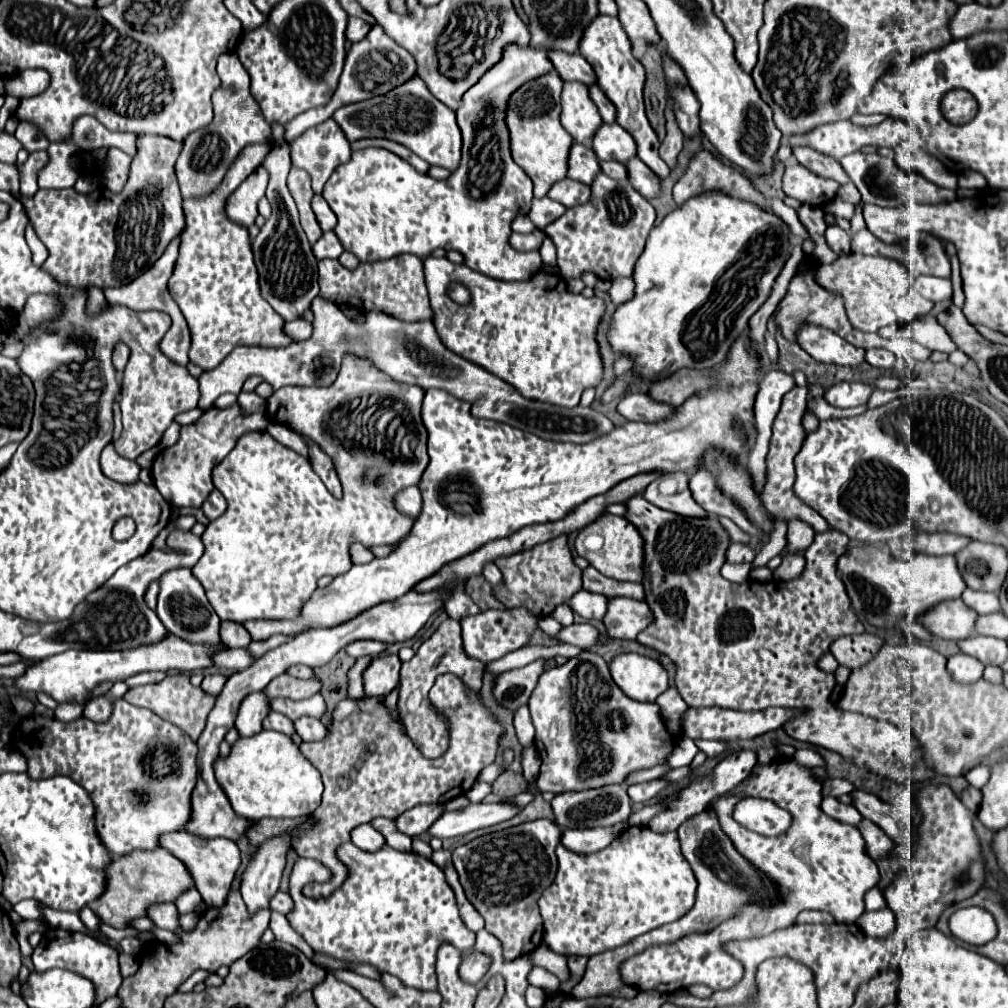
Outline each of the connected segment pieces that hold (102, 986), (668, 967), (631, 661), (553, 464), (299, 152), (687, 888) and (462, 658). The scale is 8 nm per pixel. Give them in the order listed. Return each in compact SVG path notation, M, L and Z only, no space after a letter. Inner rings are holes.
M49 927L43 933L43 939L39 947L33 951L33 965L37 973L49 971L49 969L67 969L77 975L83 975L93 981L95 991L97 991L97 1005L105 1001L107 997L115 995L121 987L121 969L119 969L119 953L111 949L105 943L97 943L93 937L85 933L73 933L73 931L63 931L63 929L53 929Z
M781 759L769 765L757 765L753 775L737 785L733 795L721 799L713 809L721 821L723 831L731 837L735 847L747 857L765 877L773 879L787 889L787 901L775 907L743 907L737 915L703 935L687 935L673 945L659 945L631 957L621 965L627 969L627 985L637 989L659 989L661 993L675 993L679 989L689 989L691 985L707 985L713 991L735 987L741 981L743 967L737 963L723 945L728 941L763 937L773 931L791 927L803 909L827 911L837 923L855 923L865 911L865 893L877 885L879 871L873 859L865 851L865 841L857 827L831 819L819 809L821 803L821 783L809 773L807 767L795 763L795 759ZM747 795L771 799L777 805L793 813L793 825L787 833L779 837L761 837L753 831L743 829L731 819L733 805Z
M639 653L615 655L609 669L621 691L635 701L655 701L669 687L663 665Z
M745 337L745 339L737 339L737 341L733 343L733 349L729 351L727 359L725 359L725 361L719 365L719 369L717 369L717 379L719 379L719 381L717 381L717 385L713 385L713 389L707 389L703 395L701 395L701 393L691 395L691 397L689 397L669 419L665 419L665 421L659 421L659 423L627 423L627 425L623 425L623 427L615 427L611 433L607 433L607 435L603 435L603 437L597 437L595 441L589 441L589 443L585 443L585 445L545 441L545 439L539 439L539 437L533 435L533 433L527 433L527 431L509 427L509 425L499 423L499 421L477 419L477 417L471 415L471 405L469 405L469 403L465 403L465 401L453 397L453 395L449 395L447 391L429 389L429 391L425 393L425 399L423 399L421 419L423 419L423 425L425 425L427 435L429 435L427 447L429 447L429 459L431 459L431 461L429 461L429 465L427 465L427 469L425 469L425 473L423 473L423 477L421 477L421 483L419 483L419 489L421 489L421 493L423 493L423 509L421 509L421 513L419 513L419 517L417 517L417 523L413 525L409 537L405 537L391 555L387 555L387 557L383 557L383 559L373 559L373 561L367 563L367 565L353 565L347 573L337 575L325 589L317 589L317 591L311 595L311 599L305 603L299 619L295 619L295 621L247 621L247 623L245 623L245 629L251 633L253 641L257 641L257 639L267 639L267 637L271 637L271 635L275 635L275 633L295 635L295 633L303 633L303 631L317 629L317 627L335 627L335 625L339 625L339 623L343 623L343 621L353 619L355 615L359 615L361 611L373 607L373 605L377 605L377 603L385 603L385 601L393 601L393 599L401 597L403 593L411 591L415 583L419 583L419 581L425 579L427 575L433 575L435 571L439 571L445 563L455 561L455 559L459 559L459 557L463 557L463 555L473 553L475 549L479 549L479 547L485 545L487 541L501 539L501 537L509 537L511 533L515 533L515 531L519 531L519 529L523 529L523 527L527 527L527 525L533 525L533 523L547 523L547 521L563 519L565 515L569 515L575 507L579 507L579 505L585 503L587 499L591 499L591 497L595 497L595 495L601 495L601 493L607 493L613 485L617 485L619 481L623 481L623 479L627 479L627 477L631 477L631 475L645 473L645 471L663 471L663 473L687 471L687 473L689 473L689 471L693 471L693 469L697 467L699 457L701 457L709 447L721 447L721 449L729 451L731 455L735 455L737 459L743 459L743 455L749 451L747 439L749 439L749 435L753 435L753 431L755 431L753 401L755 401L755 393L757 393L757 375L759 375L759 371L761 371L761 361L747 351L747 337ZM735 421L741 421L743 427L745 427L745 431L741 431L741 433L735 431L735 429L733 429Z
M329 117L327 121L307 129L301 137L297 137L291 143L291 161L295 167L305 169L311 179L313 179L313 191L321 193L325 181L331 177L331 173L335 171L335 167L347 163L351 159L351 145L345 139L345 133L341 131L341 127L337 127L337 123L333 123L333 119Z
M627 827L597 855L577 855L563 845L559 845L555 853L559 859L557 877L539 899L545 927L543 939L555 953L597 955L625 945L659 925L681 919L695 903L697 881L681 855L677 833ZM593 911L597 911L597 915L621 915L625 927L597 927L597 923L593 923Z
M445 619L439 625L439 629L419 647L415 657L403 663L401 667L401 685L399 685L399 701L397 701L399 721L403 723L413 745L417 745L419 751L429 759L435 759L449 749L449 719L445 719L445 715L437 711L427 697L429 689L435 683L435 677L441 673L453 673L461 677L467 691L471 693L477 693L481 689L483 663L477 659L469 659L465 655L463 641L461 641L461 625L455 619Z

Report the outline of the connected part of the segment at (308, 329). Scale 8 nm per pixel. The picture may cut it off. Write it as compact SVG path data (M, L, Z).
M295 319L295 321L289 321L285 323L285 333L289 337L293 337L295 341L305 341L313 335L313 323L305 321L305 319Z

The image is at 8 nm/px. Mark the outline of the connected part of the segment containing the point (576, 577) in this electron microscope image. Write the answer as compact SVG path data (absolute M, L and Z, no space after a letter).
M567 535L551 539L547 543L535 545L533 549L521 551L511 557L501 557L495 561L501 569L505 581L501 587L495 587L495 597L505 607L527 607L537 617L547 617L555 605L567 603L577 591L581 591L583 571L575 565L571 549L567 545Z

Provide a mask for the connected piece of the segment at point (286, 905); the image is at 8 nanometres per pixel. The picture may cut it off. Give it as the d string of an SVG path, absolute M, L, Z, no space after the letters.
M279 891L279 893L271 899L271 911L277 911L277 913L287 915L287 913L291 913L291 909L293 909L293 899L291 899L289 893Z

